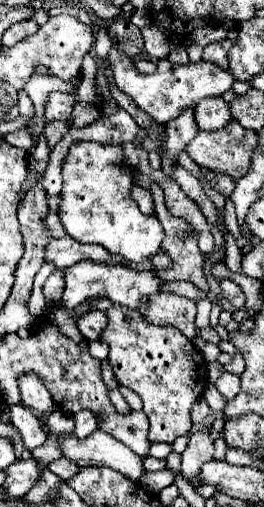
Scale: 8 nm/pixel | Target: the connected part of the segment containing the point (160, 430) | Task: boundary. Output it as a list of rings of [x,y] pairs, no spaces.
[[[112,305],[106,311],[106,315],[108,315],[108,327],[102,331],[100,339],[110,345],[108,361],[118,377],[118,383],[136,391],[142,397],[142,401],[144,401],[142,411],[146,413],[146,417],[150,421],[148,439],[152,443],[156,443],[156,441],[174,443],[176,437],[186,435],[190,431],[190,427],[192,427],[190,409],[192,409],[194,401],[206,389],[206,361],[204,361],[202,353],[178,329],[150,325],[150,321],[146,321],[146,317],[142,317],[142,313],[138,313],[138,309],[126,309],[124,305]]]

